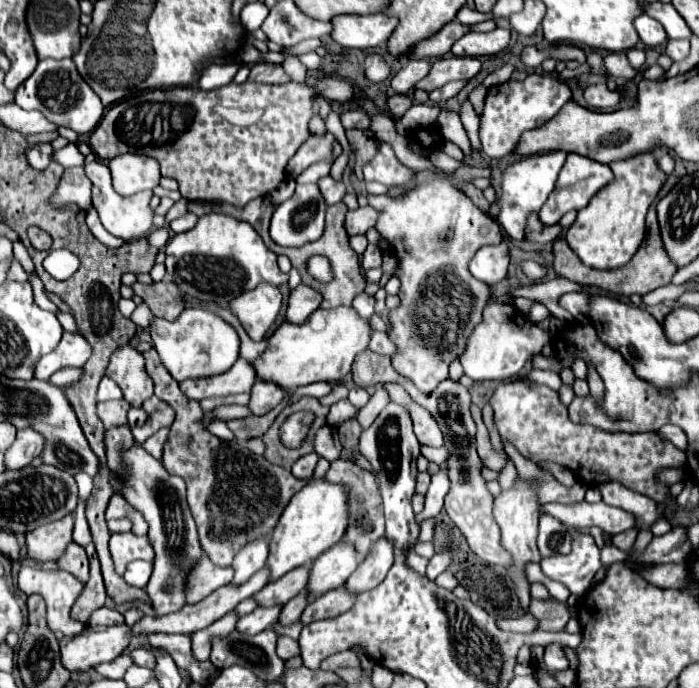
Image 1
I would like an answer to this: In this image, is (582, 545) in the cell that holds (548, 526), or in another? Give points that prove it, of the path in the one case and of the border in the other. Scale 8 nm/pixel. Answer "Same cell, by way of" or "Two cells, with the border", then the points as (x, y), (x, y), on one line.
Two cells, with the border (542, 557), (548, 558), (558, 553), (562, 555), (568, 555), (571, 553), (574, 538), (572, 538), (571, 534), (569, 534), (570, 528)

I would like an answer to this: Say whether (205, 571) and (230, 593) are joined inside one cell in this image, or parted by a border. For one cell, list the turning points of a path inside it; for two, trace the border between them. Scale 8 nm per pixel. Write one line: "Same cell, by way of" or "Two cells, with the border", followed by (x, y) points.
Two cells, with the border (185, 605), (199, 603), (201, 600), (208, 598), (215, 590), (221, 588), (221, 586), (232, 583)

